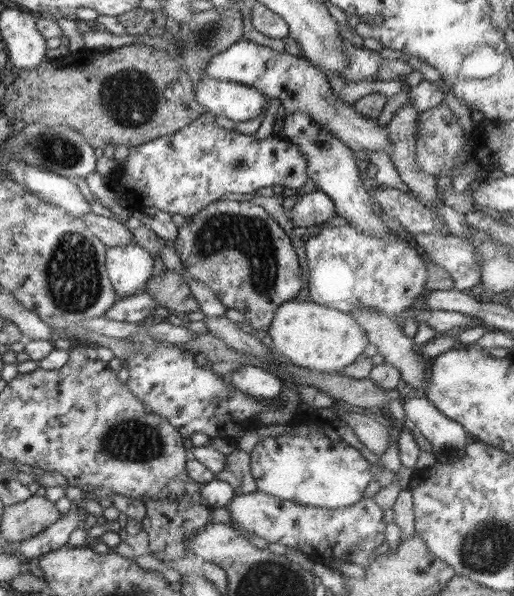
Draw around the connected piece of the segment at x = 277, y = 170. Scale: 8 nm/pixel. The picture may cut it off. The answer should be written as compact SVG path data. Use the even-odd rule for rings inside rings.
M207 111L195 122L173 135L162 135L160 138L153 138L138 146L130 147L126 162L116 170L116 180L124 174L126 175L124 199L132 212L136 213L154 206L171 215L181 214L186 218L194 216L199 210L224 194L250 194L253 190L274 184L301 191L308 178L307 160L294 143L286 138L275 139L273 136L257 139L254 134L246 135L220 128L216 123L216 116Z

